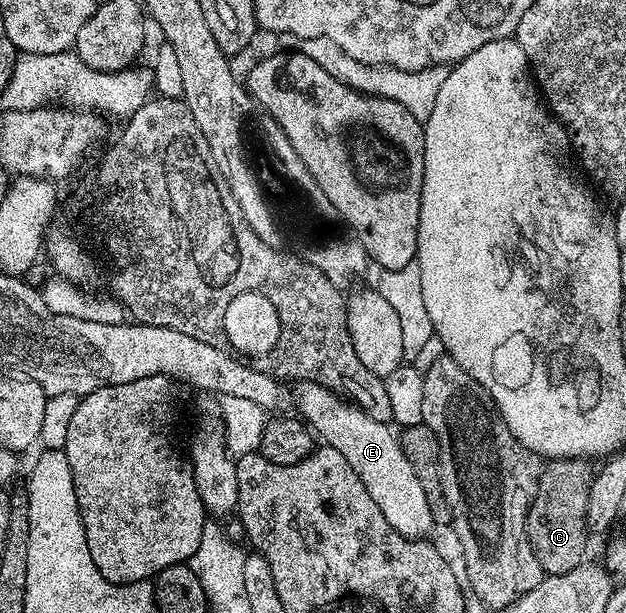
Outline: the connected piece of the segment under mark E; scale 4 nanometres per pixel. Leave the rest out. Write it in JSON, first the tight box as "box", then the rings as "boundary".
{"box":[295,381,435,537],"boundary":[[[301,381],[296,387],[295,407],[301,410],[300,418],[316,432],[324,446],[333,447],[347,457],[347,465],[359,473],[359,481],[367,485],[371,501],[383,509],[383,517],[387,517],[393,530],[402,537],[428,536],[425,534],[435,527],[431,509],[427,509],[423,485],[419,485],[419,477],[415,477],[415,469],[411,469],[411,461],[407,461],[401,440],[391,429],[393,427],[375,421],[375,417],[350,405],[340,394],[323,385]]]}

